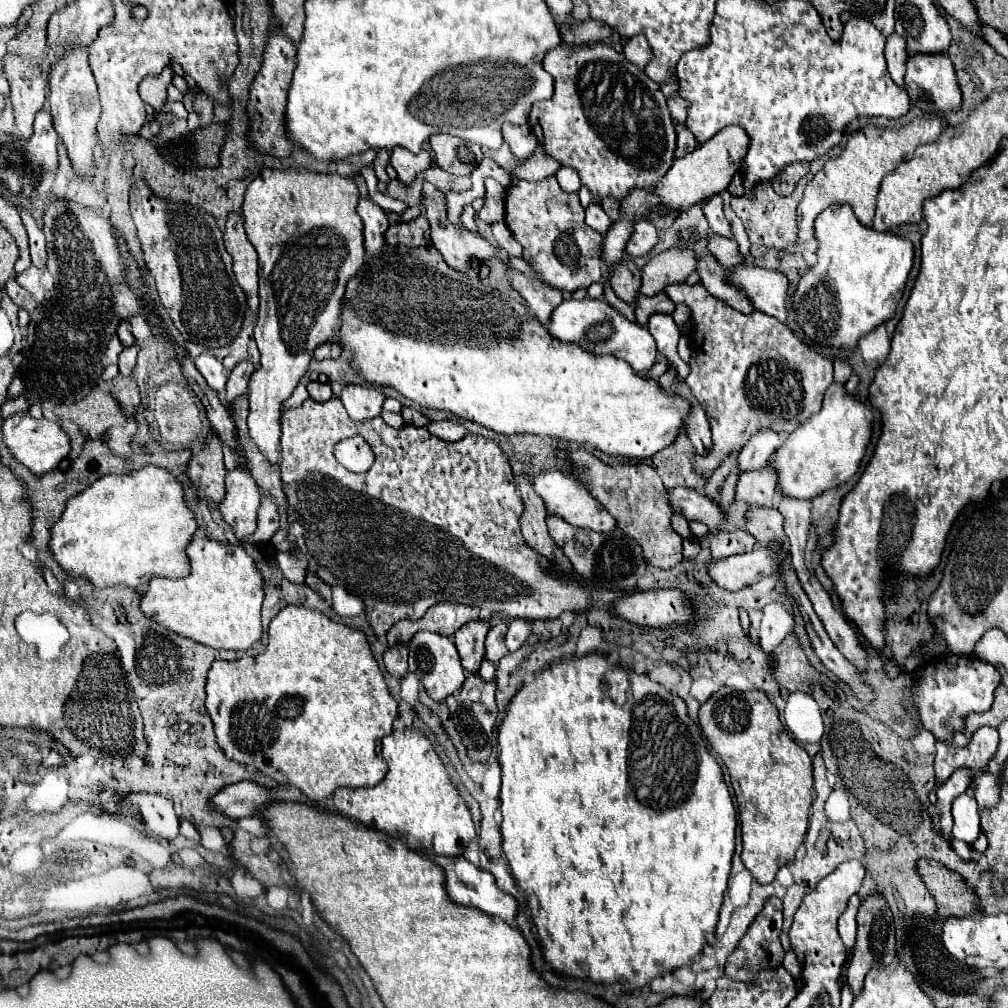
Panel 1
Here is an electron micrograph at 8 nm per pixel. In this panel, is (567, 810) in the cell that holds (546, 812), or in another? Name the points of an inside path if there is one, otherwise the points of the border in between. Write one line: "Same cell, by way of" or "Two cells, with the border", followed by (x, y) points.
Same cell, by way of (557, 815)

